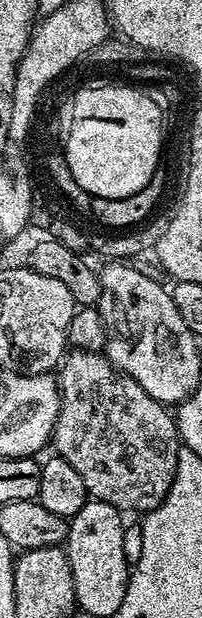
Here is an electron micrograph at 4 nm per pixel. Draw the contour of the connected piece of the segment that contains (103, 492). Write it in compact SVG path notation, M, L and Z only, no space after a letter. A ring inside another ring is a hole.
M70 351L62 359L56 373L57 390L61 393L59 418L53 427L51 441L56 455L62 456L83 478L90 497L115 506L123 514L144 514L155 510L167 498L171 482L175 478L175 462L179 437L174 413L161 404L135 378L123 374L99 352Z

